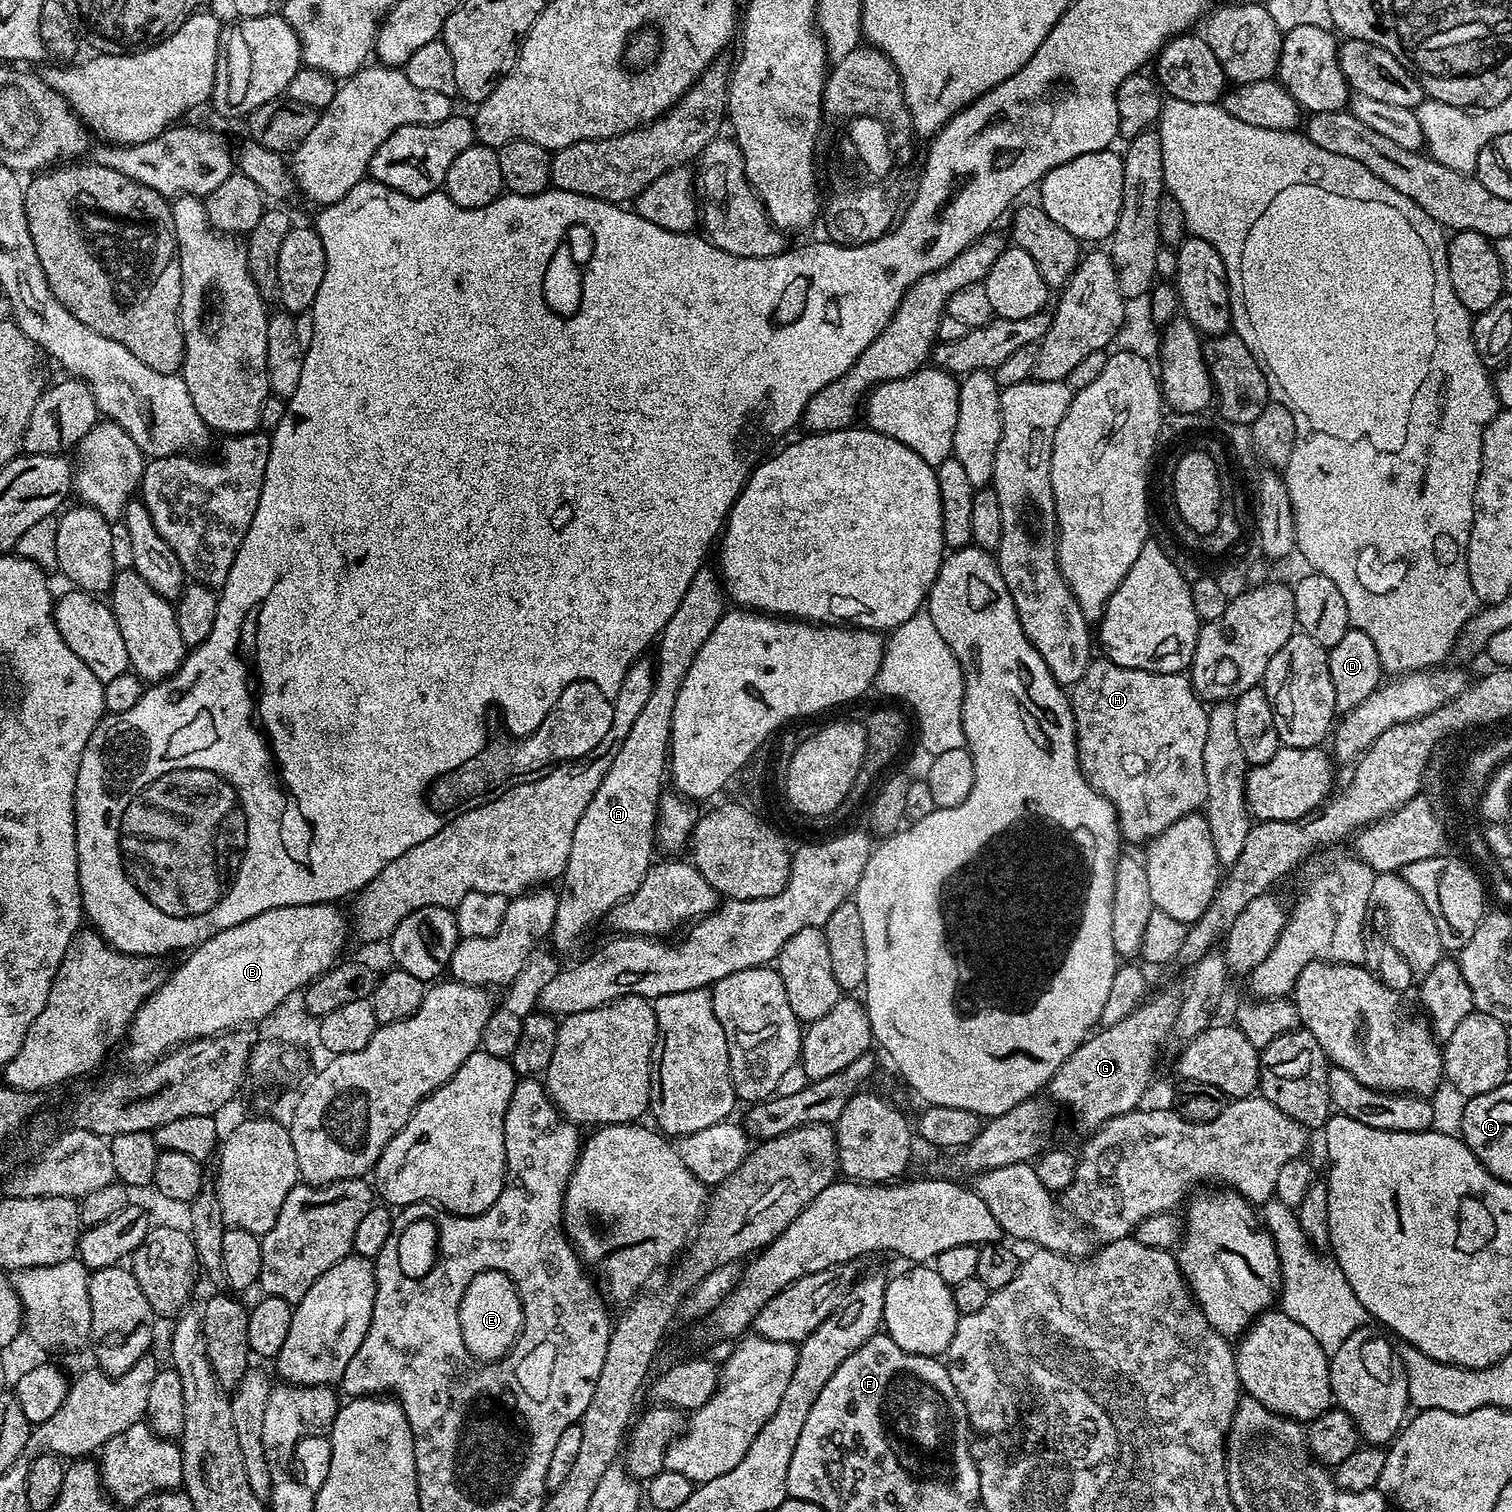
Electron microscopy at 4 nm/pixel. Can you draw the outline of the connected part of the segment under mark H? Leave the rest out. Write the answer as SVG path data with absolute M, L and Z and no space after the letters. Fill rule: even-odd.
M1096 658L1086 666L1086 674L1071 685L1070 699L1080 768L1089 784L1114 806L1116 823L1127 843L1128 840L1141 845L1150 842L1174 822L1193 815L1203 805L1206 770L1202 770L1202 753L1206 747L1208 708L1192 689L1187 675L1127 668L1107 658Z

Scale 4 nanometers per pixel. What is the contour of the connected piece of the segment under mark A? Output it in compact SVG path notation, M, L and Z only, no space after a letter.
M705 566L690 578L690 586L685 596L674 610L674 618L666 622L666 626L658 637L656 660L654 664L654 679L650 702L642 706L634 726L630 726L630 734L626 734L626 742L618 750L614 762L610 762L610 770L606 778L602 778L602 786L594 798L590 798L590 806L586 806L582 818L578 818L578 827L574 830L574 842L570 842L570 858L566 862L566 870L562 877L564 889L559 889L558 910L552 923L550 940L556 943L560 952L568 952L588 932L591 924L605 919L610 909L618 906L628 896L633 896L646 878L649 868L654 863L652 844L654 848L654 825L658 819L658 807L662 799L660 783L665 783L666 769L670 764L670 741L672 739L672 719L674 718L674 702L678 698L678 690L690 670L690 662L694 662L694 654L702 650L702 642L710 638L714 626L718 626L726 611L726 593L717 569Z

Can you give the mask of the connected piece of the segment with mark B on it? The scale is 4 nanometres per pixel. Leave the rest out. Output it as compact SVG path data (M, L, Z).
M330 903L266 910L238 926L214 933L209 940L191 949L183 957L185 960L173 972L167 973L160 989L149 996L148 1001L136 1012L122 1044L125 1058L136 1064L132 1066L147 1066L191 1040L205 1040L207 1036L218 1036L222 1032L252 1026L248 1024L259 1025L288 995L306 989L324 972L336 967L348 936L350 940L349 917L345 913L343 916L336 908L339 907L335 903Z

